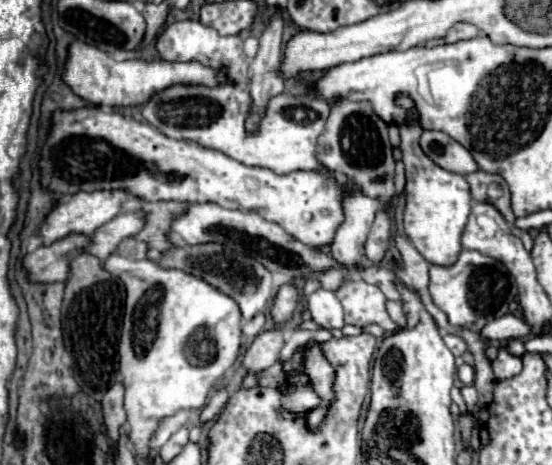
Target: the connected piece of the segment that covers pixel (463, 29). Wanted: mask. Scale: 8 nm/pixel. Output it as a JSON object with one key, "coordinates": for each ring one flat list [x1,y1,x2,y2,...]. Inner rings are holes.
{"coordinates":[[458,23,454,25,448,35,446,35,446,43,456,43,456,41,462,41,462,39,474,39,478,37,480,31,474,27,474,25,468,25,468,23]]}

